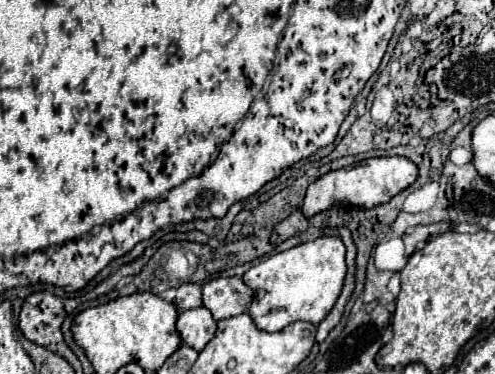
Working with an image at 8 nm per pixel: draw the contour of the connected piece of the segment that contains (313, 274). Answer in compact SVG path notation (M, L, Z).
M325 235L267 257L243 275L243 281L255 293L249 315L263 331L281 331L295 321L309 321L319 325L321 319L325 319L325 315L329 315L333 309L337 295L341 295L345 273L345 245L337 235Z

